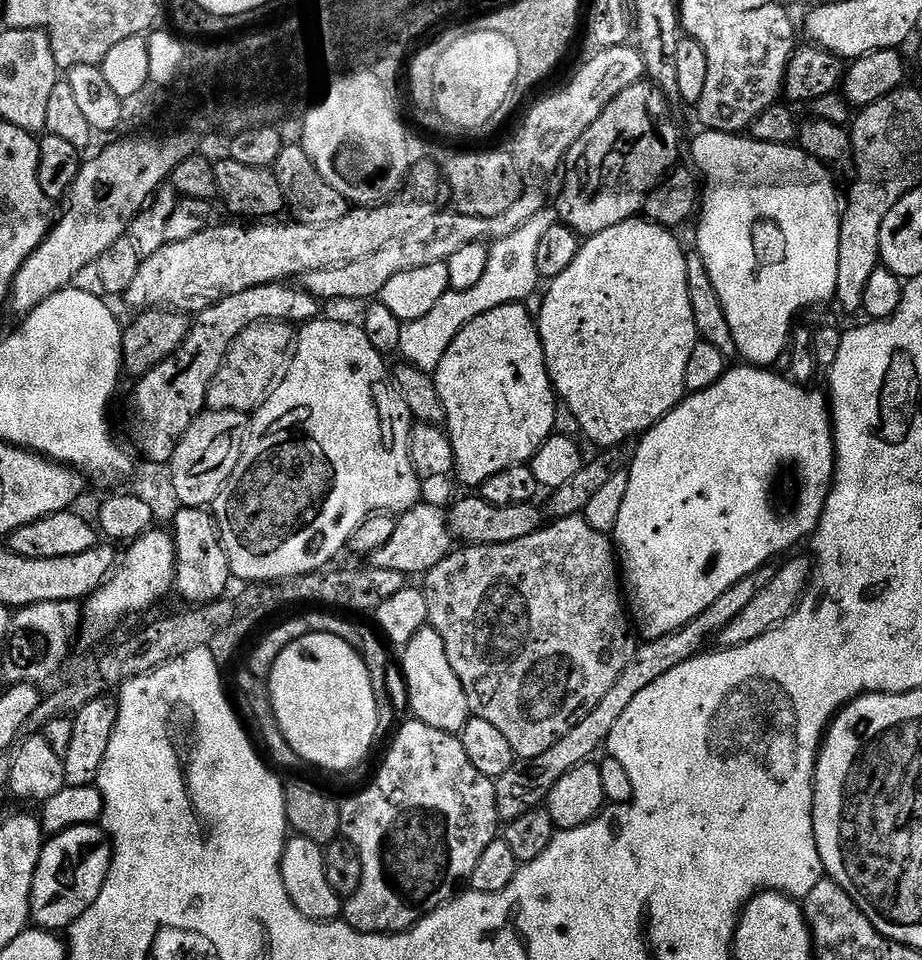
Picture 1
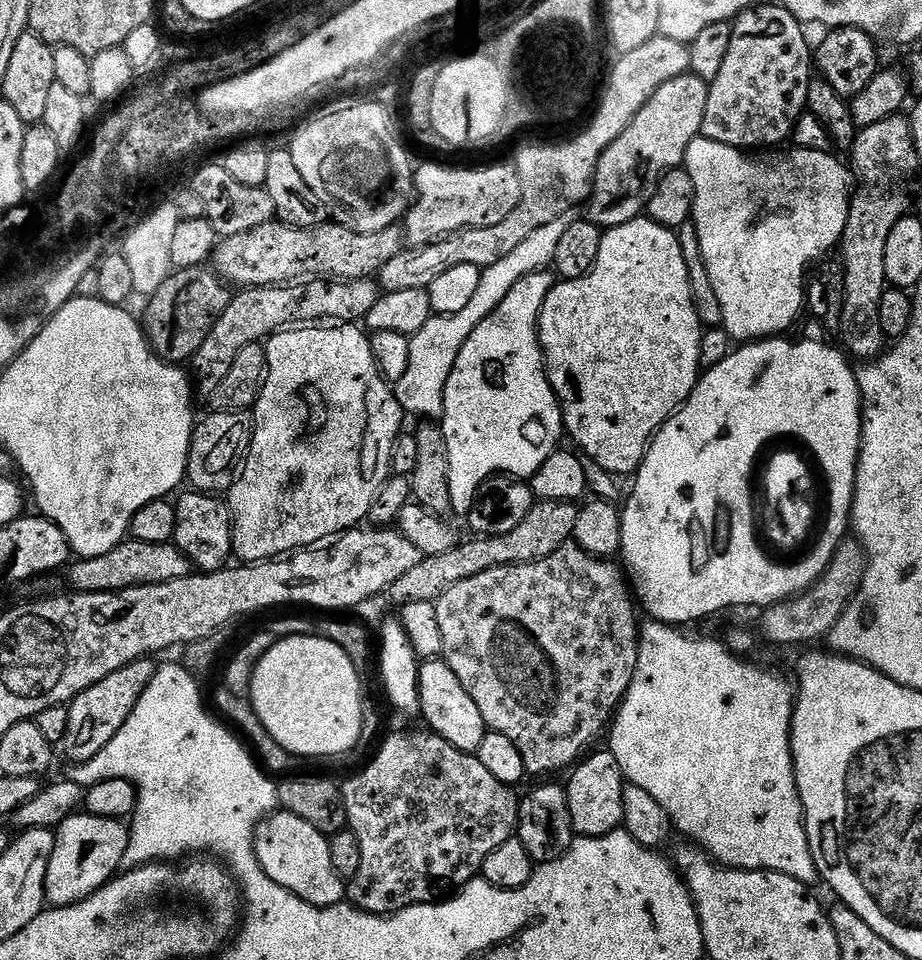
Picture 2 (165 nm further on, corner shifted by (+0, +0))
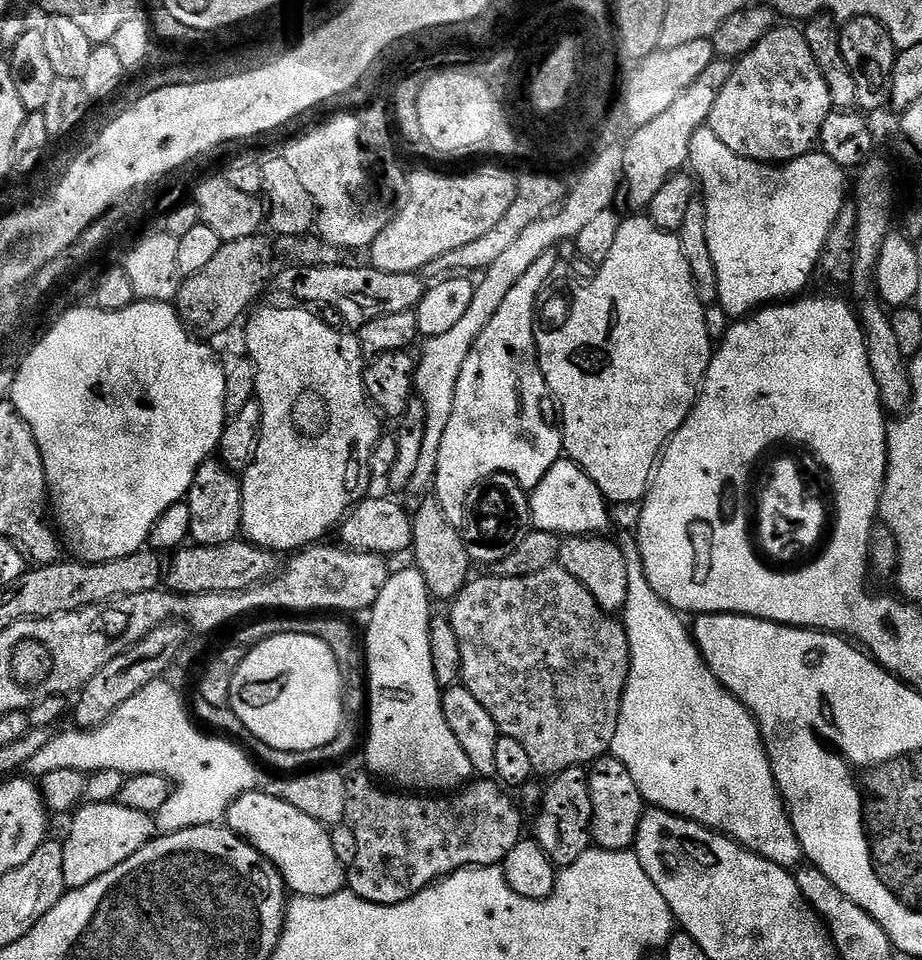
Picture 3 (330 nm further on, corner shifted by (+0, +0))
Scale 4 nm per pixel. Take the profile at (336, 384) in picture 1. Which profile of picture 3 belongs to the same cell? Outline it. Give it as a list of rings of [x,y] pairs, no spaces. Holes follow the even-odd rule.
[[[304,306],[295,307],[262,309],[249,322],[248,333],[244,336],[245,342],[248,343],[249,353],[247,352],[247,355],[256,366],[255,399],[260,406],[260,441],[258,442],[258,450],[254,454],[253,464],[242,473],[242,483],[240,485],[240,489],[242,490],[242,522],[240,526],[248,543],[257,544],[259,548],[265,549],[273,554],[281,554],[280,552],[292,554],[297,550],[303,550],[315,545],[327,537],[324,535],[332,527],[333,531],[343,521],[353,505],[365,495],[364,487],[367,486],[370,476],[368,471],[370,454],[382,435],[382,429],[380,429],[381,417],[374,411],[373,405],[368,398],[368,391],[364,389],[366,357],[360,348],[359,339],[351,331],[343,330],[344,332],[339,332],[338,329],[331,328],[326,321],[319,320],[312,313],[315,311],[309,310]]]

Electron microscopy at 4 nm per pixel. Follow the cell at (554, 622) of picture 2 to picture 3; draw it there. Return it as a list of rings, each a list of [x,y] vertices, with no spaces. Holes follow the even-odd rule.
[[[553,566],[542,570],[533,576],[519,576],[518,578],[510,578],[509,576],[494,576],[485,574],[477,578],[469,579],[468,585],[459,592],[455,600],[451,601],[450,619],[454,626],[454,634],[458,638],[458,646],[462,650],[462,670],[460,678],[463,687],[470,690],[470,694],[474,694],[474,698],[478,698],[478,702],[482,702],[482,706],[486,706],[486,710],[490,713],[490,718],[494,718],[494,722],[498,726],[501,736],[509,736],[514,738],[514,742],[522,742],[522,746],[526,749],[526,755],[530,758],[530,766],[533,773],[537,777],[551,778],[557,776],[562,770],[567,768],[578,768],[581,766],[591,765],[592,761],[599,760],[601,756],[607,756],[611,753],[612,743],[614,742],[614,730],[618,730],[618,714],[620,713],[620,703],[624,697],[624,687],[628,681],[628,671],[630,670],[630,642],[628,641],[628,632],[624,629],[623,623],[615,615],[609,614],[602,610],[602,606],[598,606],[598,602],[594,602],[594,594],[590,594],[590,590],[586,590],[586,586],[582,586],[582,582],[578,582],[578,578],[574,578],[574,574],[570,574],[565,568]]]

